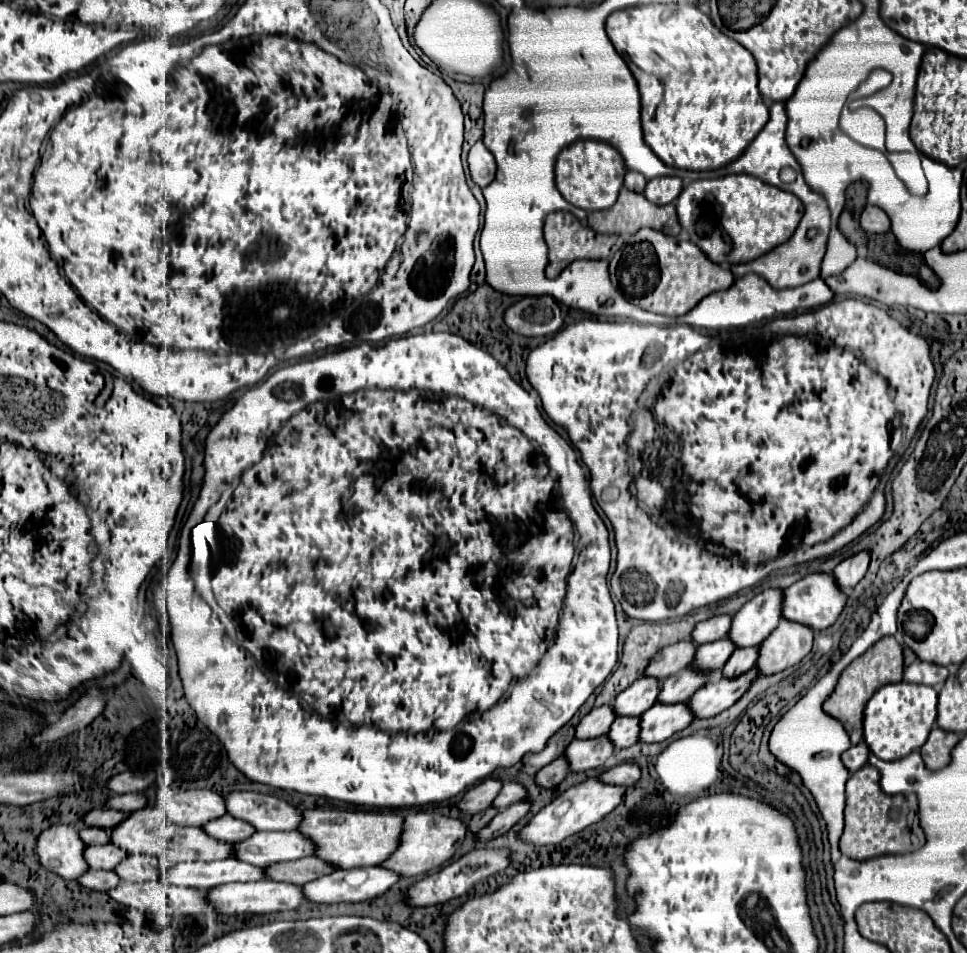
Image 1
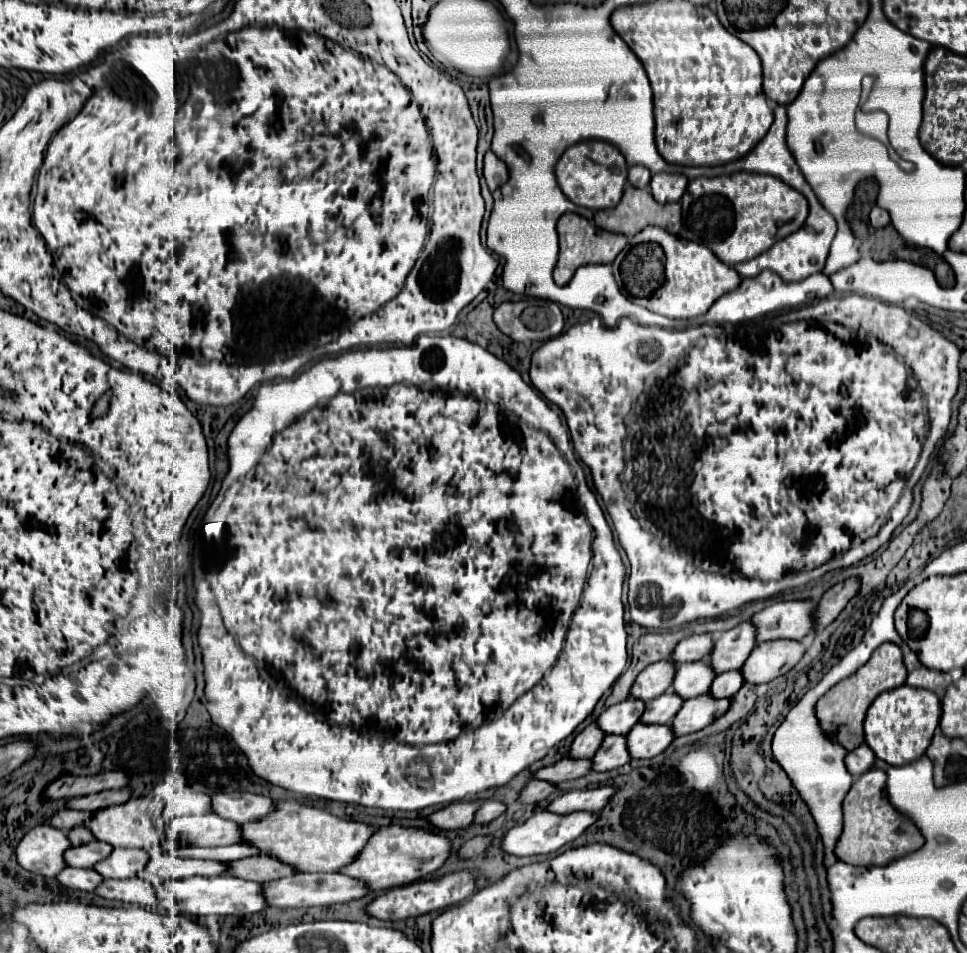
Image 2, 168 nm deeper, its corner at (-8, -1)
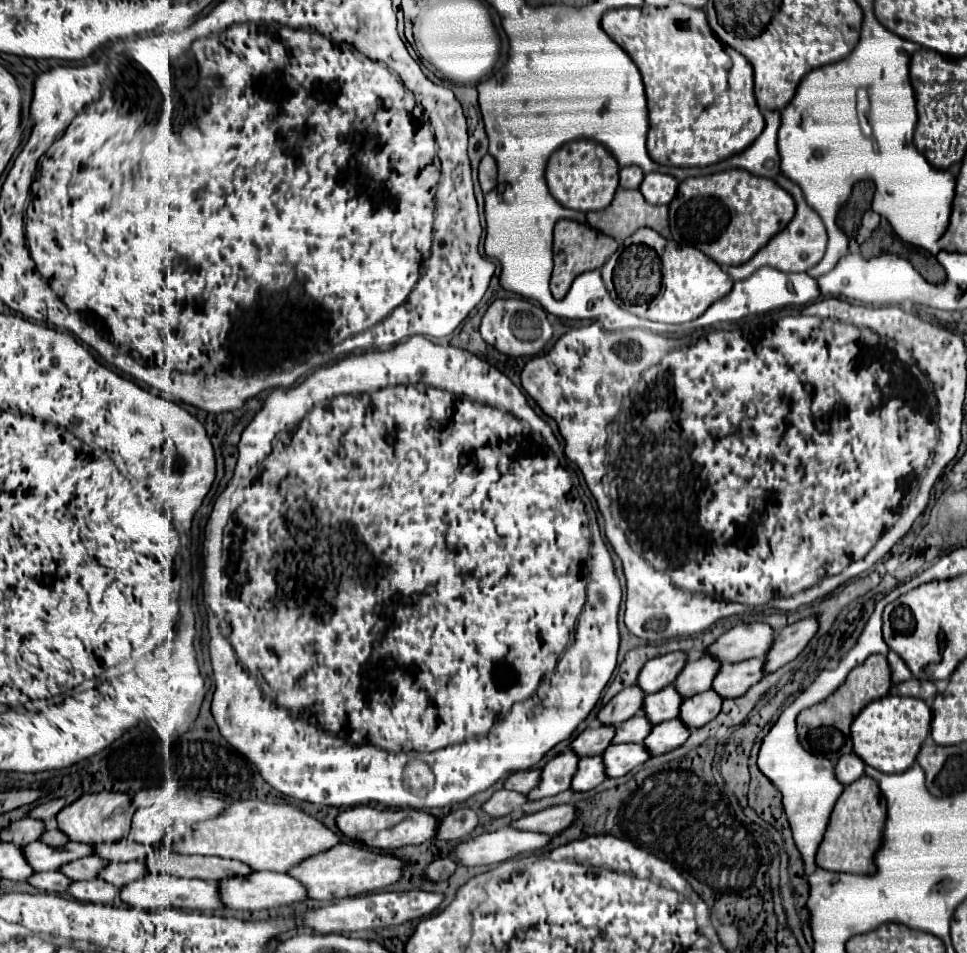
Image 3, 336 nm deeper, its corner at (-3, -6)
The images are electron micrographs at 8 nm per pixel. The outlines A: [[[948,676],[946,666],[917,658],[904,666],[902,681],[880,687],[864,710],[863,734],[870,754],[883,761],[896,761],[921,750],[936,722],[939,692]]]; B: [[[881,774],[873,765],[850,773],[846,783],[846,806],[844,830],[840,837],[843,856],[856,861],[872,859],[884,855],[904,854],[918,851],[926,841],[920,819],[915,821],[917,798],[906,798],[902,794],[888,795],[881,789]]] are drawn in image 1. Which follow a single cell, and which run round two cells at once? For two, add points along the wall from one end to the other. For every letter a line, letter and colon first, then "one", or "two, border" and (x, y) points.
A: two, border (903, 680), (928, 684), (938, 692)
B: one

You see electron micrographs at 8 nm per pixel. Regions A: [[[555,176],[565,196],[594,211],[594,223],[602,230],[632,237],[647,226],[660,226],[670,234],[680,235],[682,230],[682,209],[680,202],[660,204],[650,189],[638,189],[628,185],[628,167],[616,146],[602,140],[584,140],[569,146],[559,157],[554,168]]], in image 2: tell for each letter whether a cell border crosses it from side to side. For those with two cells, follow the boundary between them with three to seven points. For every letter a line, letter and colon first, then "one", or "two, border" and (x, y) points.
A: two, border (627, 184), (615, 205), (594, 211)

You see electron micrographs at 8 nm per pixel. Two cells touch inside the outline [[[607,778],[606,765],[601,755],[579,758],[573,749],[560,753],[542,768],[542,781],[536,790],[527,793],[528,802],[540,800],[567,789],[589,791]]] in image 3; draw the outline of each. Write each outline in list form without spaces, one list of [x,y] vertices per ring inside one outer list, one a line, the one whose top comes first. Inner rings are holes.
[[[573,749],[560,753],[542,768],[542,781],[536,790],[527,793],[528,802],[540,800],[571,788],[580,758]]]
[[[602,754],[583,757],[578,762],[571,789],[577,792],[587,792],[603,783],[606,778],[606,765],[604,765]]]

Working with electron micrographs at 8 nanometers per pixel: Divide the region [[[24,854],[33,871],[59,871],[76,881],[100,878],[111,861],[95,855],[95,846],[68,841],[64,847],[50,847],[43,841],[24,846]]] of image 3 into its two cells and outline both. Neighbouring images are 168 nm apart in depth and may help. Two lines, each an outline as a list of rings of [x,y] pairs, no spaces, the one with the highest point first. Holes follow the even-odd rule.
[[[43,841],[24,846],[24,854],[33,871],[59,871],[63,865],[95,855],[95,846],[68,841],[64,847],[50,847]]]
[[[90,855],[87,858],[77,859],[75,862],[67,863],[61,867],[60,872],[76,881],[90,881],[100,878],[101,872],[107,868],[111,861],[103,859],[102,856]]]

